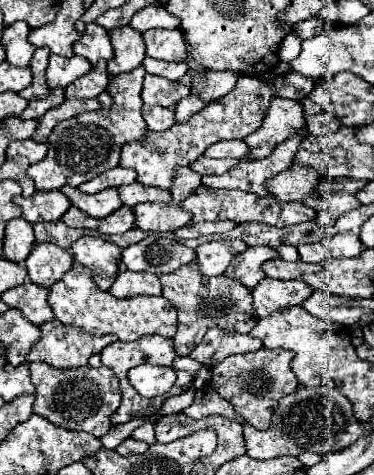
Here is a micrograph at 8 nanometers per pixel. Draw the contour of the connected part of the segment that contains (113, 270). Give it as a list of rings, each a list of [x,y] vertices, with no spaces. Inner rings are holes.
[[[83,236],[71,244],[71,252],[79,264],[93,272],[93,280],[101,290],[111,288],[121,262],[121,250],[115,244],[99,236]]]

